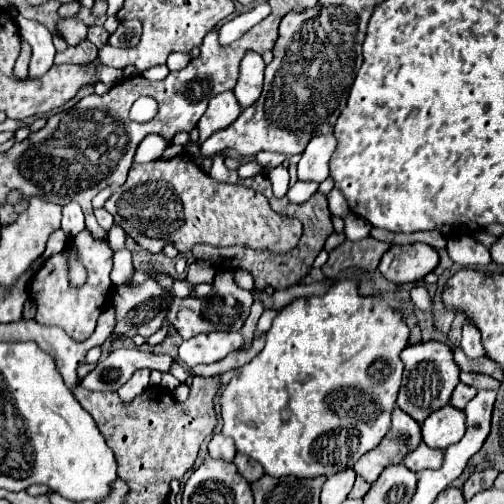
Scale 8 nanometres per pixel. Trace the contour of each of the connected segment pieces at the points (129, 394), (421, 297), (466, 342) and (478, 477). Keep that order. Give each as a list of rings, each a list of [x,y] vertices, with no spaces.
[[[142,369],[142,371],[136,371],[126,383],[124,387],[118,389],[118,395],[122,399],[122,403],[132,403],[136,395],[140,395],[146,387],[148,387],[148,377],[150,377],[150,371],[148,369]]]
[[[414,287],[412,291],[410,291],[410,299],[414,301],[414,305],[418,307],[418,309],[422,309],[422,311],[432,311],[432,297],[428,295],[428,291],[426,291],[426,287]]]
[[[464,321],[464,327],[462,327],[462,341],[460,341],[460,347],[462,351],[466,353],[468,359],[476,359],[480,355],[484,355],[484,347],[480,343],[480,331],[474,327],[472,321]]]
[[[488,467],[488,469],[484,469],[484,471],[478,471],[478,473],[472,473],[470,477],[468,477],[468,481],[464,483],[464,499],[468,501],[468,499],[472,499],[476,493],[480,493],[480,491],[484,491],[484,489],[490,489],[492,485],[494,485],[494,479],[498,477],[498,471],[496,469],[492,469],[492,467]]]

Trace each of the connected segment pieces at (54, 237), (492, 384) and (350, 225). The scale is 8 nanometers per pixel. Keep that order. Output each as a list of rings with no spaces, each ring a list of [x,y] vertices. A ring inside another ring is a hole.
[[[62,229],[54,231],[54,233],[50,235],[50,239],[48,239],[48,245],[46,245],[46,251],[44,251],[44,255],[42,255],[42,257],[44,257],[44,259],[48,259],[48,257],[52,257],[54,253],[62,251],[66,241],[68,241],[68,237],[64,235],[64,231],[62,231]]]
[[[460,373],[460,381],[476,389],[498,389],[500,387],[500,381],[496,381],[490,375],[480,375],[480,373]]]
[[[348,215],[348,217],[344,217],[344,223],[346,223],[346,227],[344,227],[344,235],[346,235],[348,241],[360,241],[360,239],[364,239],[364,237],[370,235],[372,225],[370,225],[368,221],[356,217],[356,215]]]

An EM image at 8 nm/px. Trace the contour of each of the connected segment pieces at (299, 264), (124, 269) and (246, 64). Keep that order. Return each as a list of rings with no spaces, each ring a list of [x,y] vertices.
[[[216,155],[216,157],[212,159],[210,177],[214,177],[214,179],[220,181],[220,183],[244,183],[244,185],[250,187],[250,189],[264,191],[264,195],[266,195],[266,199],[270,201],[272,209],[278,211],[278,213],[286,213],[286,215],[290,213],[290,217],[296,217],[296,219],[304,225],[304,233],[302,233],[300,243],[298,243],[292,251],[288,251],[288,253],[284,253],[284,255],[274,255],[274,253],[270,253],[270,251],[254,251],[254,249],[248,249],[248,247],[224,247],[224,249],[222,249],[222,247],[212,247],[212,245],[196,245],[196,247],[192,249],[194,257],[196,257],[196,259],[202,259],[202,261],[210,261],[212,265],[238,265],[240,269],[250,271],[252,277],[254,277],[256,289],[264,289],[264,287],[268,287],[268,285],[272,285],[274,289],[288,289],[290,285],[300,283],[300,281],[308,275],[308,271],[310,271],[310,267],[312,267],[312,261],[316,259],[318,251],[324,247],[328,235],[334,231],[334,229],[332,229],[332,221],[330,221],[332,215],[330,215],[330,209],[328,209],[326,195],[322,195],[322,193],[318,191],[316,195],[312,195],[312,199],[310,199],[308,203],[302,203],[302,205],[294,205],[294,203],[290,203],[286,197],[284,197],[284,199],[276,199],[274,193],[272,193],[272,183],[270,183],[268,177],[256,175],[256,177],[250,177],[250,179],[242,181],[242,179],[236,175],[236,171],[228,171],[228,169],[226,169],[222,155]]]
[[[120,249],[114,253],[114,269],[112,269],[112,283],[114,285],[130,285],[134,275],[132,255],[128,249]]]
[[[246,53],[246,57],[240,63],[240,79],[234,87],[234,95],[242,107],[250,107],[262,91],[262,81],[264,81],[264,69],[266,63],[260,53]]]

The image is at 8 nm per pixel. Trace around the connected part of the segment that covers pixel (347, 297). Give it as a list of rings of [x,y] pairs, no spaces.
[[[356,275],[336,281],[326,295],[294,299],[290,305],[286,305],[276,315],[276,319],[274,319],[274,323],[272,323],[272,327],[266,335],[264,349],[248,365],[240,367],[238,373],[232,377],[232,381],[226,385],[222,399],[220,399],[222,421],[224,421],[222,433],[226,437],[232,437],[234,443],[236,443],[236,449],[240,453],[256,459],[264,467],[264,471],[272,477],[296,475],[296,477],[312,479],[312,477],[318,477],[318,475],[334,475],[334,473],[340,473],[340,471],[354,467],[358,463],[358,459],[364,453],[368,453],[370,449],[374,449],[390,429],[390,415],[392,415],[392,409],[394,409],[394,403],[396,403],[396,395],[398,395],[402,371],[404,371],[400,351],[408,345],[408,335],[410,335],[410,329],[396,309],[384,309],[380,299],[364,297],[364,295],[358,293],[358,278]]]

